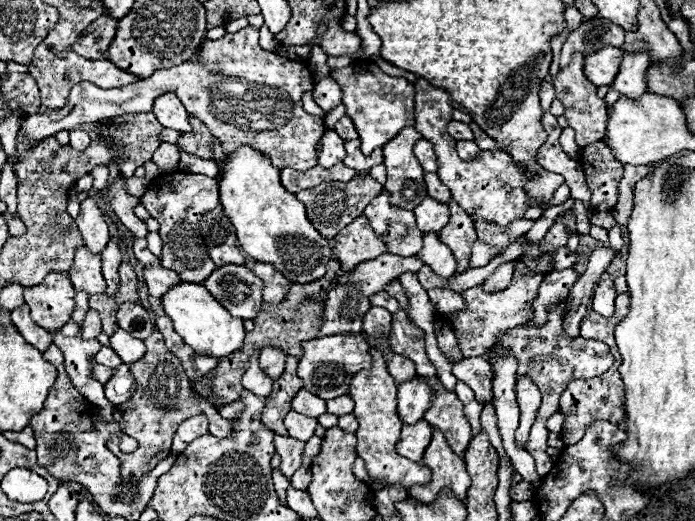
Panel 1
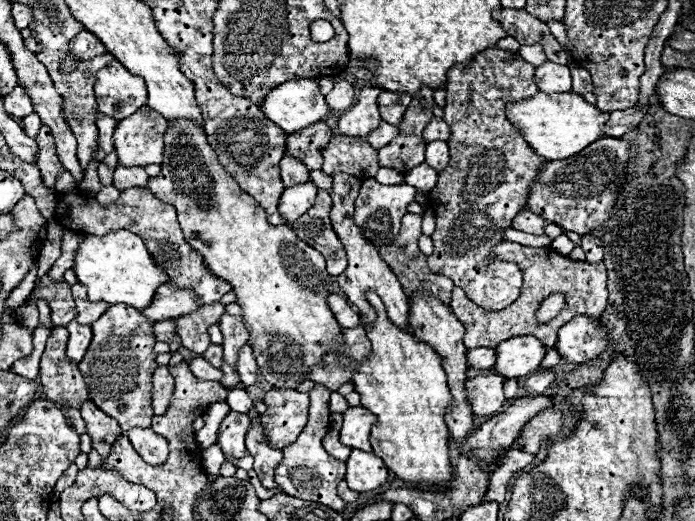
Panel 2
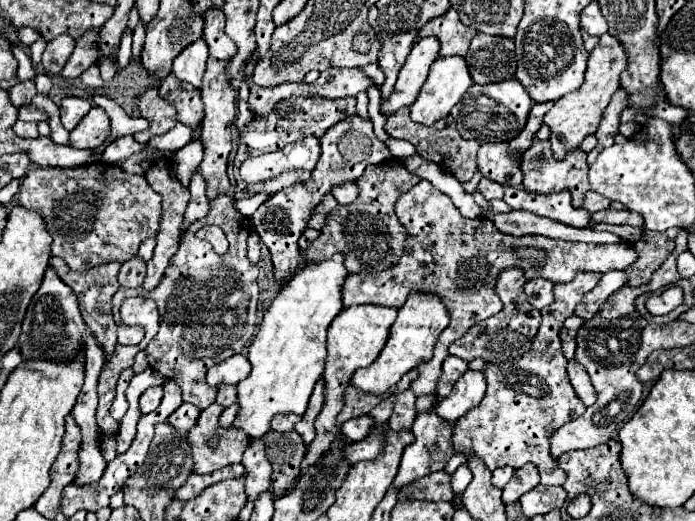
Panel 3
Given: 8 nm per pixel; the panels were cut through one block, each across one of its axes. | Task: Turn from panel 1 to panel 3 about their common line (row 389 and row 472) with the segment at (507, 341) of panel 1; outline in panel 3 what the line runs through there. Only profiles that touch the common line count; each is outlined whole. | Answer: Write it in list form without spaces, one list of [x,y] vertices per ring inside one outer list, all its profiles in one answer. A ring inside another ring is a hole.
[[[582,272],[568,284],[556,284],[554,304],[542,310],[542,322],[530,352],[506,364],[488,364],[484,370],[488,388],[482,404],[468,410],[468,416],[462,416],[454,426],[452,444],[456,452],[478,454],[490,470],[500,466],[522,468],[530,462],[536,464],[542,484],[564,484],[564,470],[560,470],[550,454],[550,436],[562,424],[582,416],[586,406],[568,380],[568,360],[562,352],[560,328],[564,320],[574,314],[576,304],[600,282],[600,276],[598,272]]]

